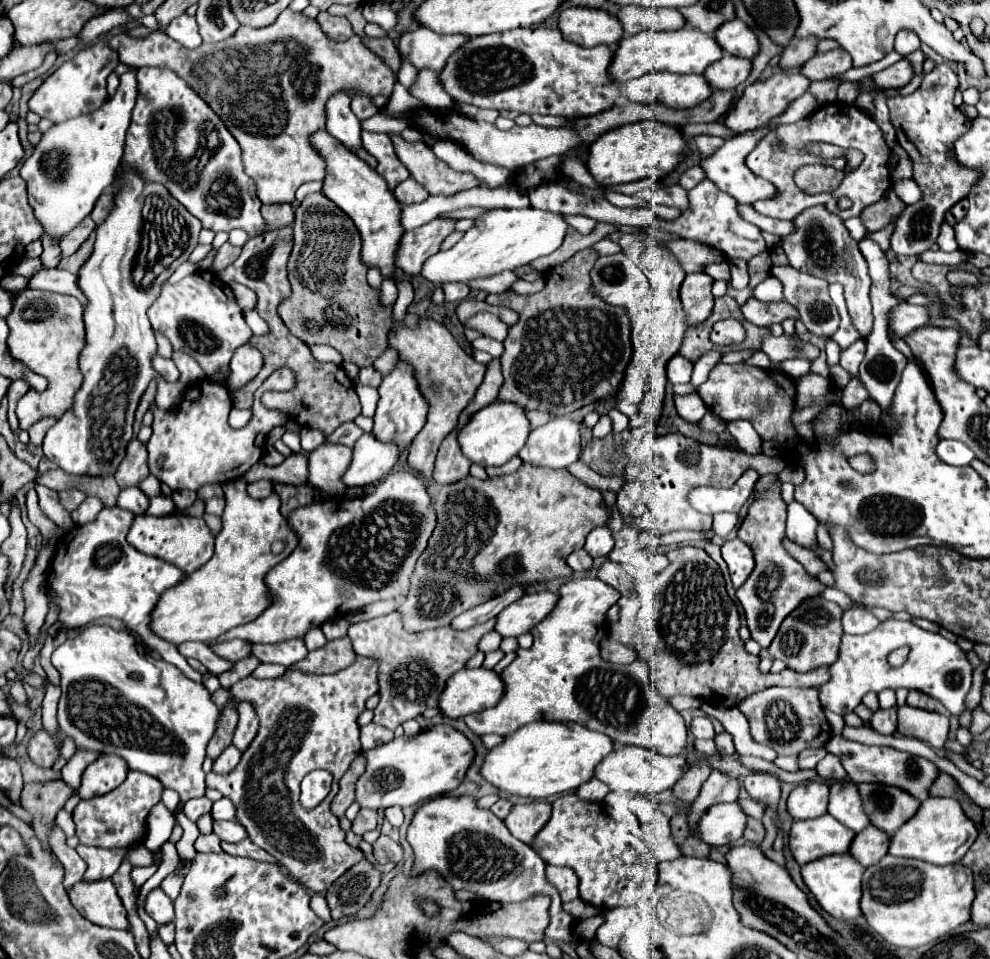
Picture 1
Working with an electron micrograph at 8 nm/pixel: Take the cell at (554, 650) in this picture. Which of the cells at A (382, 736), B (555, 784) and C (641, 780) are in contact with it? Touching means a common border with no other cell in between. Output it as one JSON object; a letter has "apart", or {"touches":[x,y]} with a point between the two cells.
{"A":"apart","B":{"touches":[564,721]},"C":{"touches":[650,749]}}

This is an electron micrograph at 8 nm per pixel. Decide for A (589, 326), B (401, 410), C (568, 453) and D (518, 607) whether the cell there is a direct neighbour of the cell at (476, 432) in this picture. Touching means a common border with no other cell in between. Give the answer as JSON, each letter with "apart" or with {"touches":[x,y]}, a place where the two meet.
{"A":{"touches":[512,402]},"B":"apart","C":{"touches":[525,441]},"D":"apart"}

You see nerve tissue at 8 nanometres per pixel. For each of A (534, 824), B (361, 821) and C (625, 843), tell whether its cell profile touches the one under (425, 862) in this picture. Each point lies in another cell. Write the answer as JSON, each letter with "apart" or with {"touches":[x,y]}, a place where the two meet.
{"A":{"touches":[514,835]},"B":"apart","C":{"touches":[539,854]}}

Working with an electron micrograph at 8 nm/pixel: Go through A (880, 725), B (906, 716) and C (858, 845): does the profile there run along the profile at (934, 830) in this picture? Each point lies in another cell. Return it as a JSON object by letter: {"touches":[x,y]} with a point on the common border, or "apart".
{"A":"apart","B":"apart","C":{"touches":[888,844]}}

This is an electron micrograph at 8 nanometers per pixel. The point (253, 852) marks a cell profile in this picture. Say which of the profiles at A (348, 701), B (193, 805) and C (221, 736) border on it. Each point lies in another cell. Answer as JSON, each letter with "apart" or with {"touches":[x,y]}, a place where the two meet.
{"A":{"touches":[263,849]},"B":"apart","C":"apart"}

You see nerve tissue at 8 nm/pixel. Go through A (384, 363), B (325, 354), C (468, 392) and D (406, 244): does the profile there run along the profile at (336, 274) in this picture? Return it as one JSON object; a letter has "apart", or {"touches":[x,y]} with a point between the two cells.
{"A":{"touches":[380,356]},"B":{"touches":[337,351]},"C":{"touches":[387,335]},"D":"apart"}

